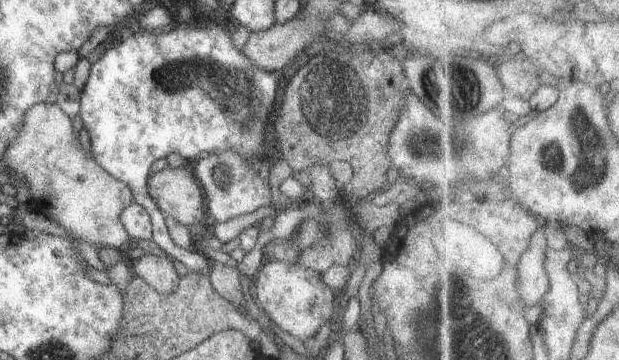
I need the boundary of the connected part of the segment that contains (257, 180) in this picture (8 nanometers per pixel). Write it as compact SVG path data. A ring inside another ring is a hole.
M226 151L222 154L207 155L198 161L190 164L193 175L198 184L202 186L205 200L207 202L207 210L210 214L211 222L225 223L227 220L253 213L263 208L268 209L272 202L272 194L270 193L269 184L264 183L258 175L258 165L250 163L243 156Z

